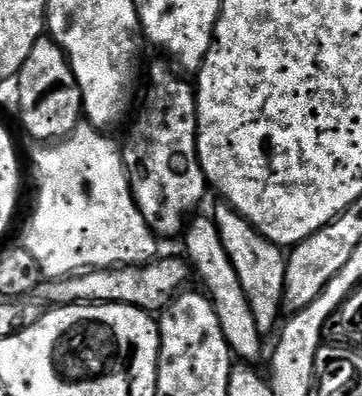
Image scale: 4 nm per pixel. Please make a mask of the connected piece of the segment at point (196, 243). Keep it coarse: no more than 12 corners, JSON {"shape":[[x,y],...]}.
{"shape":[[213,218],[186,224],[185,258],[206,282],[231,352],[254,365],[263,332]]}

